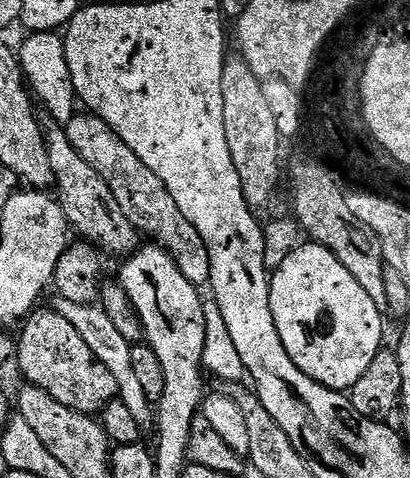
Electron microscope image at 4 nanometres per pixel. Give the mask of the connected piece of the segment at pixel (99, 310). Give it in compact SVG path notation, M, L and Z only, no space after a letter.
M56 298L54 302L54 311L61 313L61 317L65 317L65 321L69 321L69 325L73 325L73 329L77 329L77 333L81 333L85 345L89 345L89 349L93 349L97 361L101 361L101 365L105 365L105 369L109 369L109 373L113 373L119 390L117 398L125 401L125 405L133 413L133 418L140 429L150 428L153 423L153 407L148 403L145 392L141 390L141 381L137 377L136 371L133 370L132 340L121 337L117 325L113 325L113 321L109 321L109 313L105 313L102 306L73 305L73 301L65 301L61 298Z

